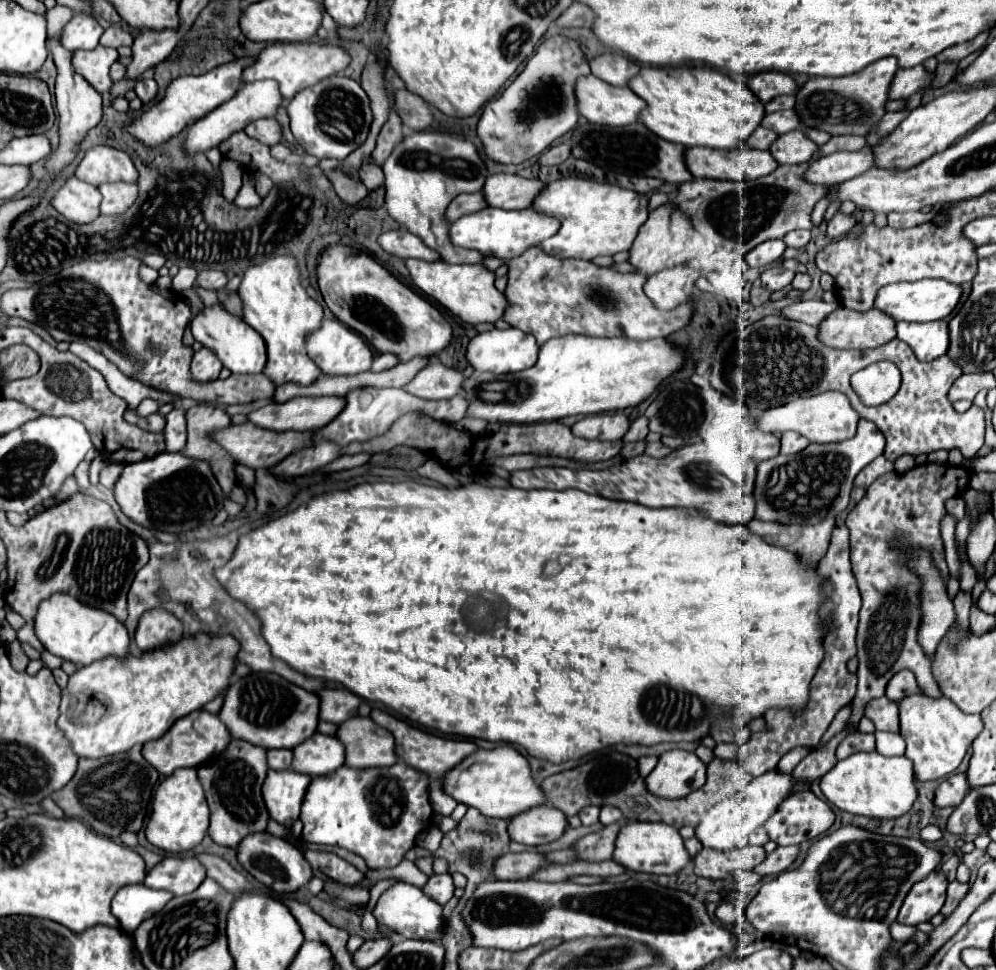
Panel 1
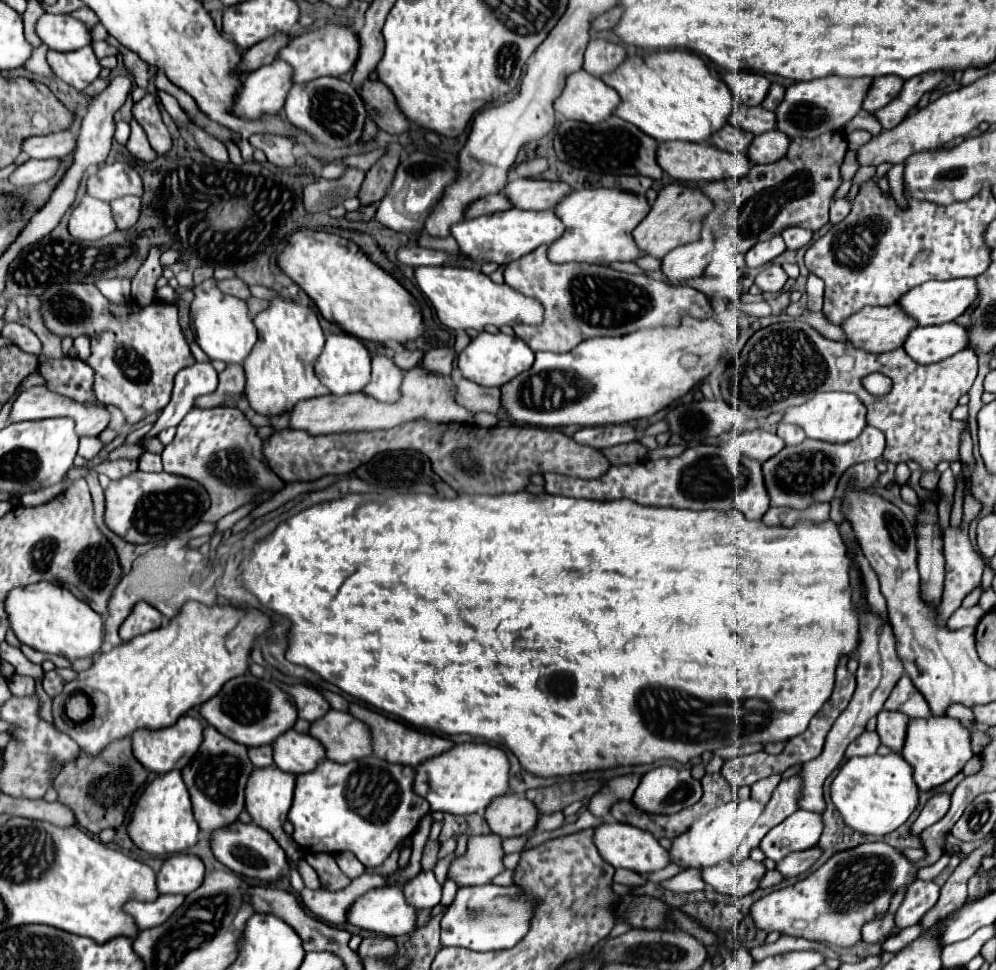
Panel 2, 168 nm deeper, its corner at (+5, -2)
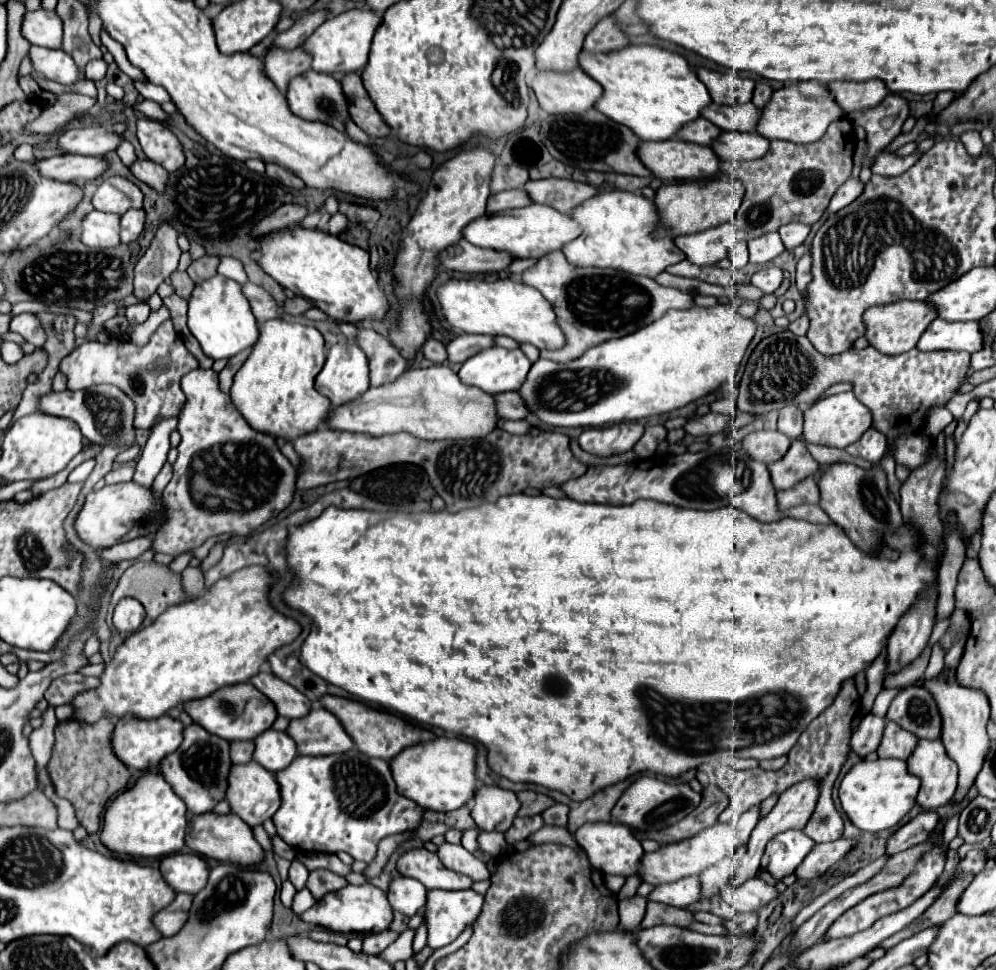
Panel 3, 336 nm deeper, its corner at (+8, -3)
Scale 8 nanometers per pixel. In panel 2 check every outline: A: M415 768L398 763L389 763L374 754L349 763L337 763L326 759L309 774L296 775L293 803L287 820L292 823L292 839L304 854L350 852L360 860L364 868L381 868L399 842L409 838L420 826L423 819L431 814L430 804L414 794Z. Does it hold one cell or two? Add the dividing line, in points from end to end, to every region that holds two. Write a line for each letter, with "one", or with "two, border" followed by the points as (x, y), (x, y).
A: one

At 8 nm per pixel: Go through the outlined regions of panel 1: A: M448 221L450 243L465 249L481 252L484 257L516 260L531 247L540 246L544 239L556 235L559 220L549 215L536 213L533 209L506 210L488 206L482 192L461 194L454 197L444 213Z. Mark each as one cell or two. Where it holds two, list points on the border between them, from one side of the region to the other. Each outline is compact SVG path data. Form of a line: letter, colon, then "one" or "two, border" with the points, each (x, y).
A: two, border (487, 206), (485, 205), (479, 210), (463, 214), (449, 224)

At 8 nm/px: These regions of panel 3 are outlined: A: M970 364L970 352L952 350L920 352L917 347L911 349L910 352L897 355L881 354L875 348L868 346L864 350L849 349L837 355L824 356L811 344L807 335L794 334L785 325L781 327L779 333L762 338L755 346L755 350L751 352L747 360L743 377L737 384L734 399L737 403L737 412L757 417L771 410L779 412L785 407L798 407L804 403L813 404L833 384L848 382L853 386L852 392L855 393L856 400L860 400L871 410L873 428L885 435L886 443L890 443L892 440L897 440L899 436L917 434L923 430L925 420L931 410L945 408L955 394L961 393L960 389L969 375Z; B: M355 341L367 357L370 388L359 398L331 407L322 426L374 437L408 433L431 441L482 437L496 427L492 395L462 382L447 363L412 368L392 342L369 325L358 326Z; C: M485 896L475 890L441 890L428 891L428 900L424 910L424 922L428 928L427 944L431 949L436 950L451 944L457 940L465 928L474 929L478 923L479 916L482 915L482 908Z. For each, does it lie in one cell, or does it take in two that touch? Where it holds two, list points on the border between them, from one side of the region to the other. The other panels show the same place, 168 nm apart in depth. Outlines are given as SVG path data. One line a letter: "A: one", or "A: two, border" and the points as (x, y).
A: one
B: two, border (409, 367), (395, 379), (370, 387)
C: one

